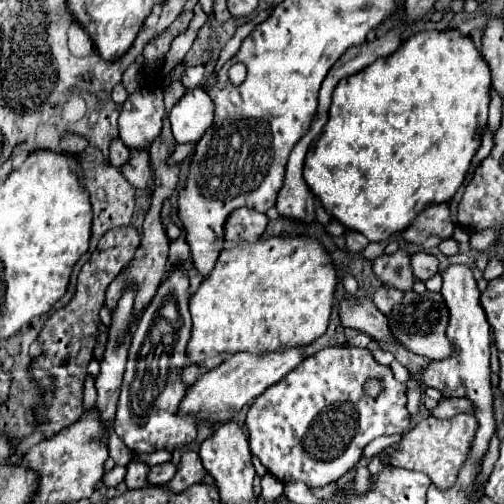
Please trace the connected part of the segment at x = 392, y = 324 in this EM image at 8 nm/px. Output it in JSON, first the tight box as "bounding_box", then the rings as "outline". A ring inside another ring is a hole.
{"bounding_box":[387,291,451,359],"outline":[[[407,291],[403,301],[397,303],[391,313],[387,315],[387,323],[391,329],[391,335],[395,341],[405,347],[407,351],[415,355],[423,355],[427,359],[445,359],[451,353],[449,339],[445,335],[445,327],[449,321],[449,311],[445,307],[445,301],[441,293],[425,291],[423,295],[417,295],[415,291]]]}

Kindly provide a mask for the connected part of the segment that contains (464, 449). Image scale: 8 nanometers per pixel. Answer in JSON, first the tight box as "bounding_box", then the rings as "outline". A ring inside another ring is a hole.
{"bounding_box":[381,413,477,489],"outline":[[[469,413],[455,415],[453,419],[427,417],[427,419],[419,421],[411,431],[407,431],[401,437],[395,451],[381,451],[381,461],[385,465],[391,465],[391,467],[421,471],[421,473],[429,475],[429,479],[437,487],[449,489],[449,487],[453,487],[453,483],[457,479],[457,473],[459,473],[461,465],[467,459],[469,445],[473,441],[475,429],[477,429],[477,419],[473,415],[469,415]]]}

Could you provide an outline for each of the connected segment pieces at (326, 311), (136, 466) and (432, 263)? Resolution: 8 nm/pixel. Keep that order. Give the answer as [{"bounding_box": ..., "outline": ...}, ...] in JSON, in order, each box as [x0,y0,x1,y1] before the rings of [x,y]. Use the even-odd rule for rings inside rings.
[{"bounding_box":[187,237,337,365],"outline":[[[269,237],[257,243],[241,243],[233,249],[221,251],[215,269],[203,279],[199,289],[189,299],[193,319],[187,355],[193,365],[203,363],[207,357],[219,353],[273,353],[291,347],[305,347],[319,339],[329,325],[333,293],[337,277],[331,257],[321,243],[311,237]]]},{"bounding_box":[125,461,150,489],"outline":[[[131,461],[127,465],[127,475],[125,475],[125,483],[129,489],[143,489],[147,487],[147,474],[150,467],[141,461]]]},{"bounding_box":[411,253,439,281],"outline":[[[415,253],[411,257],[411,269],[413,269],[413,275],[421,281],[427,281],[429,277],[433,277],[437,273],[437,265],[439,261],[429,255],[429,253]]]}]

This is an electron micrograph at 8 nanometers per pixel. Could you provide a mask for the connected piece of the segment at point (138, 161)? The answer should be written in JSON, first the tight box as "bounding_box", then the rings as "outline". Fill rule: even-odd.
{"bounding_box":[121,149,151,189],"outline":[[[147,149],[131,151],[127,165],[121,167],[121,173],[125,175],[125,179],[133,187],[145,189],[149,179],[151,179],[151,167],[149,167],[149,153],[147,153]]]}

